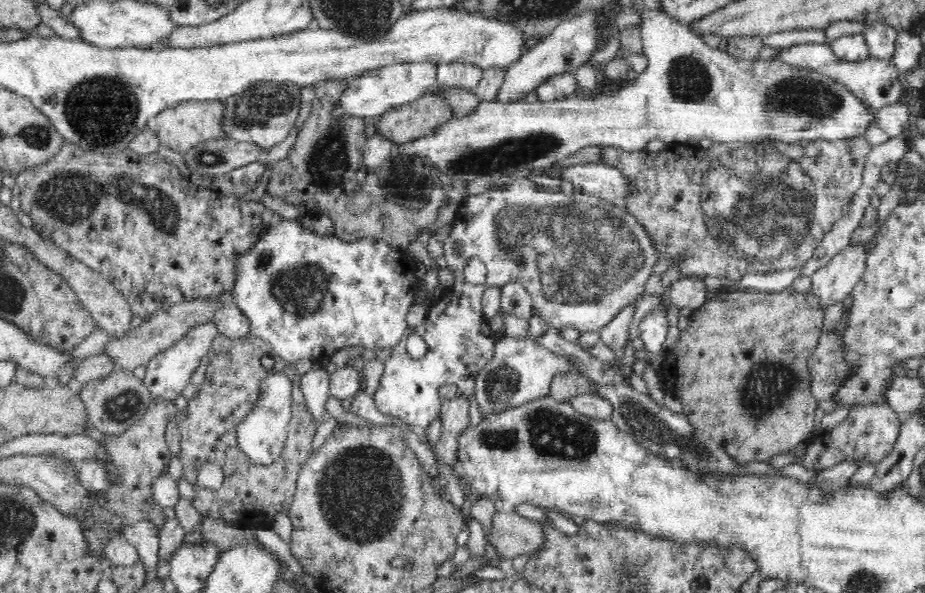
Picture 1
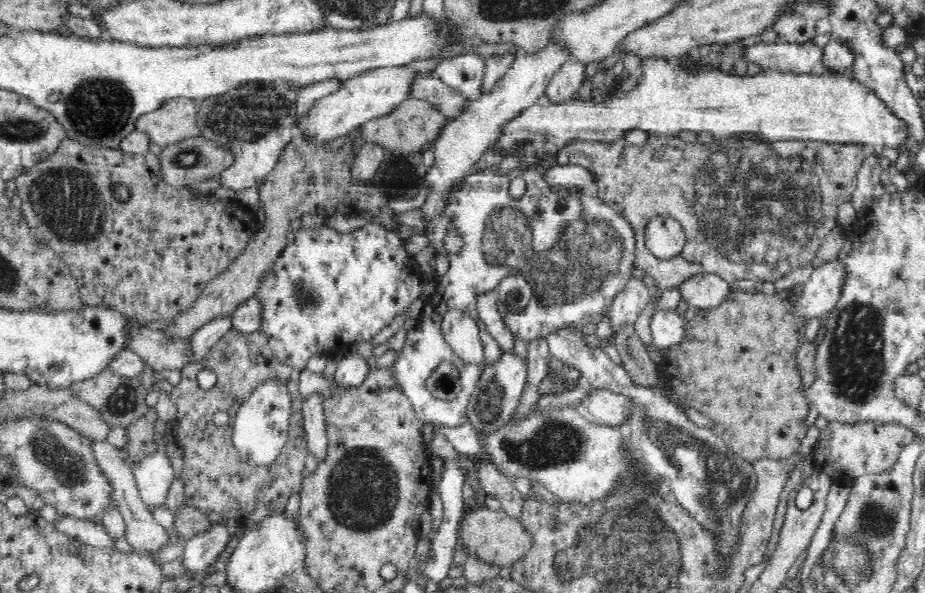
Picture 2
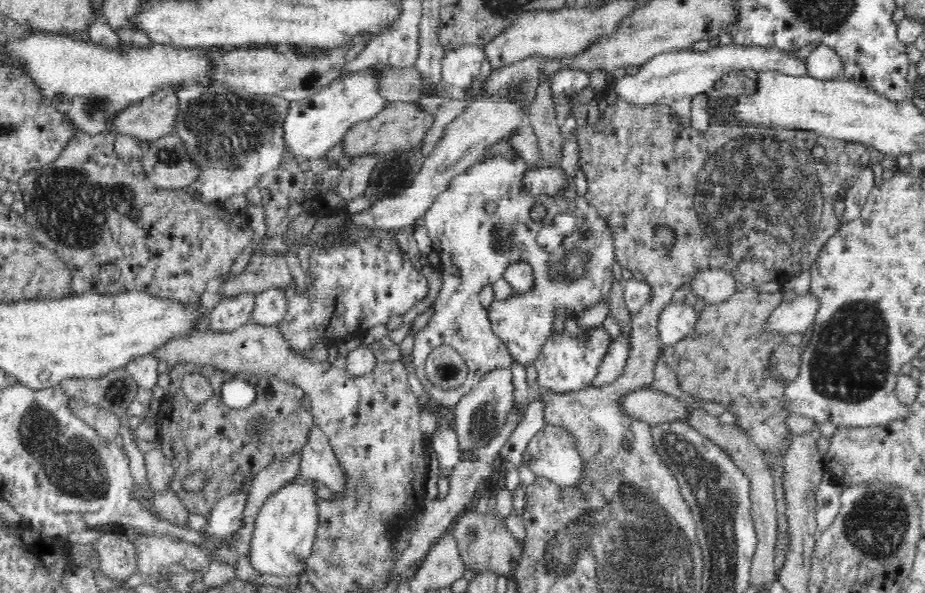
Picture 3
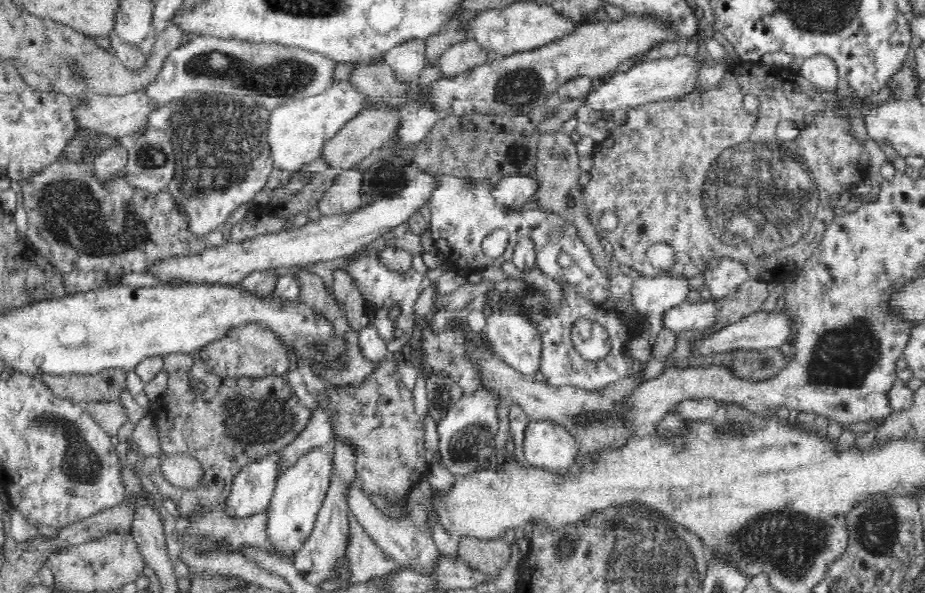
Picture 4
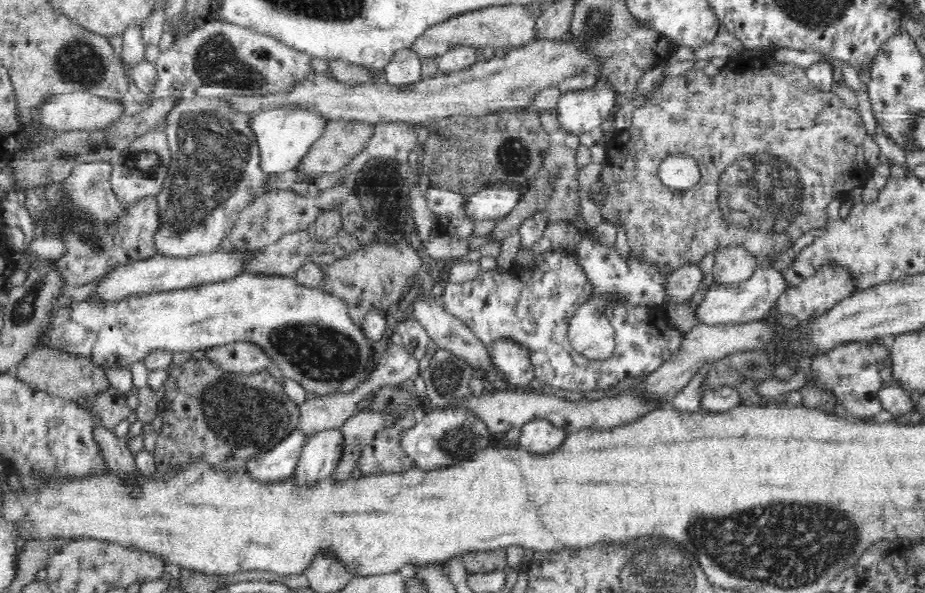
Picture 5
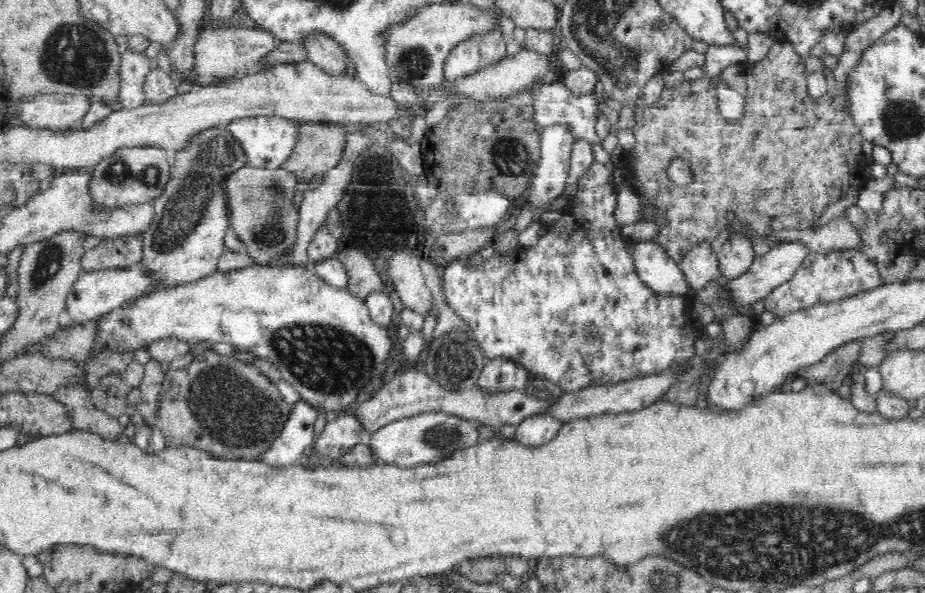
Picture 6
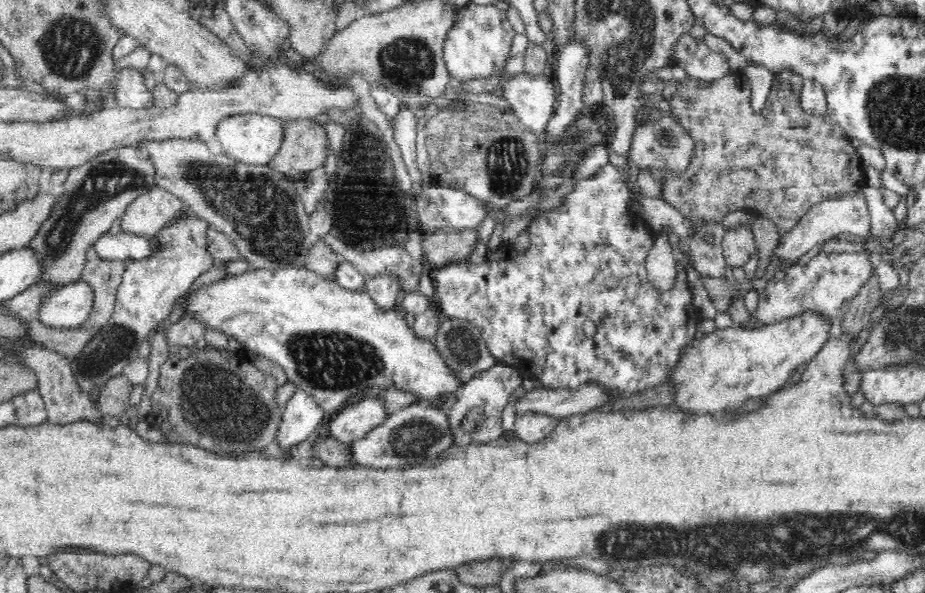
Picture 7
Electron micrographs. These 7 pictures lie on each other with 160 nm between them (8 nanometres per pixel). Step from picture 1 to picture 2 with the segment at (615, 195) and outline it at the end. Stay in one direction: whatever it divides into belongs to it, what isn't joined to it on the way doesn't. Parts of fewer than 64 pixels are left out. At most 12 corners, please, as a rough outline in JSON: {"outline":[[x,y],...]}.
{"outline":[[559,165],[541,170],[550,192],[562,185],[580,197],[596,196],[592,173],[575,165]]}

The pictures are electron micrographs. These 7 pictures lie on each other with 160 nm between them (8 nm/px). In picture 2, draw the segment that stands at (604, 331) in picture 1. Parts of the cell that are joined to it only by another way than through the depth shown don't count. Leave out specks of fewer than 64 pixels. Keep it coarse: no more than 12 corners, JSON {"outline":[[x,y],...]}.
{"outline":[[628,279],[610,304],[613,332],[635,323],[651,291],[642,281]]}

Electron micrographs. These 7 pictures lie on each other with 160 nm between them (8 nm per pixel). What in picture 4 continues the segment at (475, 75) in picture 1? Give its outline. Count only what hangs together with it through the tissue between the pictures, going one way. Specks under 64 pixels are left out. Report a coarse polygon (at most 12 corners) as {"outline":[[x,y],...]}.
{"outline":[[473,40],[449,46],[439,58],[443,76],[486,63],[488,50]]}

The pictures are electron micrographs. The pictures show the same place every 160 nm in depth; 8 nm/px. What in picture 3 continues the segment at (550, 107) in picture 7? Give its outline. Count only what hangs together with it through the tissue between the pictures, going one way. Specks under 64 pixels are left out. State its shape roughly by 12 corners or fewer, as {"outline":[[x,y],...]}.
{"outline":[[738,45],[662,53],[616,77],[619,102],[690,102],[730,71],[806,75],[796,53]]}

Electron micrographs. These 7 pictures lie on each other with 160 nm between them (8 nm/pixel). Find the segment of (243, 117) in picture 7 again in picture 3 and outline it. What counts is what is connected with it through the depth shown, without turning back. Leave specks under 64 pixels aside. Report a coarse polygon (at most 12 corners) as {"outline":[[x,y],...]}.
{"outline":[[374,68],[292,101],[280,130],[296,161],[322,159],[378,114]]}

